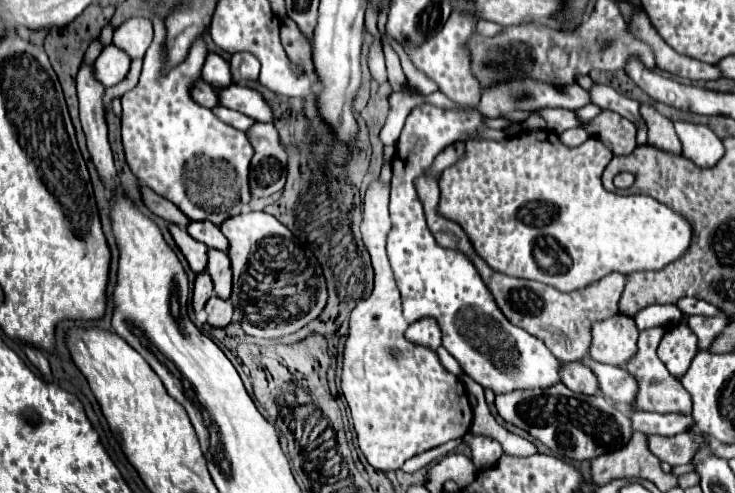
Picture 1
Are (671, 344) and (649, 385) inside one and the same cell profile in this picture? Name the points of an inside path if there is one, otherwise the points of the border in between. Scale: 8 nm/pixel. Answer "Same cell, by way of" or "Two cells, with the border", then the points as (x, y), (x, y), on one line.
Two cells, with the border (669, 327), (658, 346), (658, 358), (664, 363), (664, 366), (666, 366), (672, 376), (680, 379)

